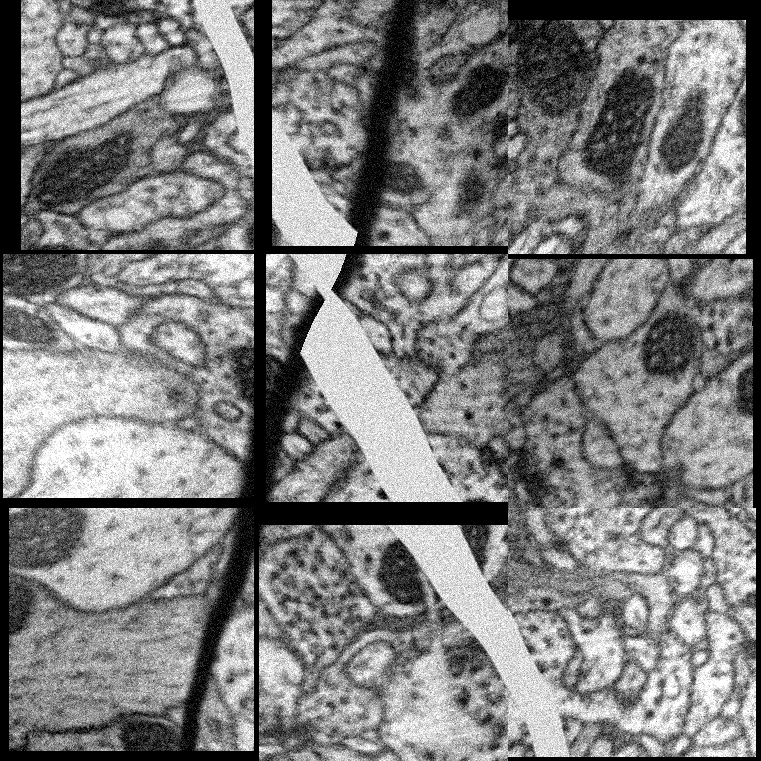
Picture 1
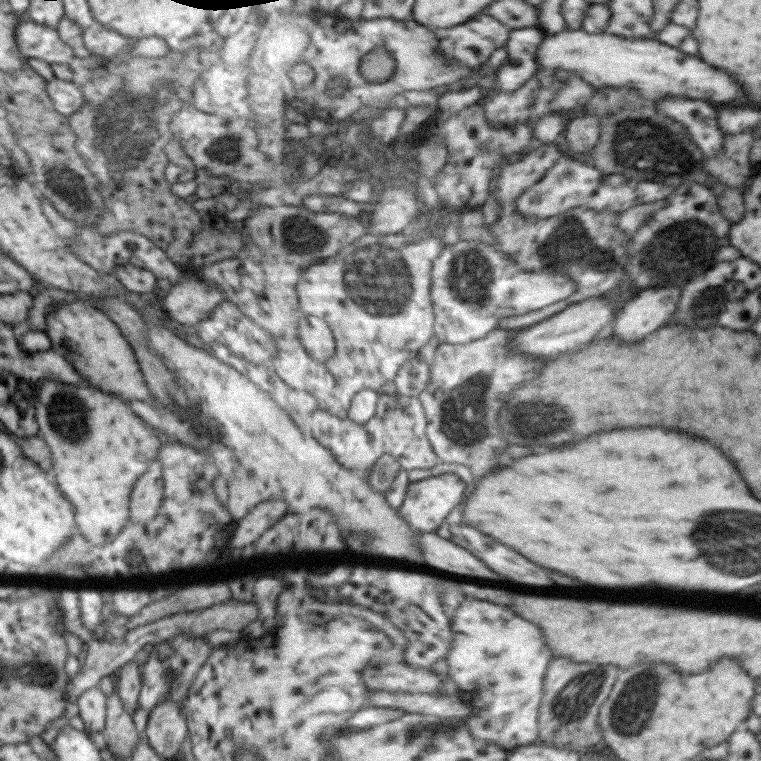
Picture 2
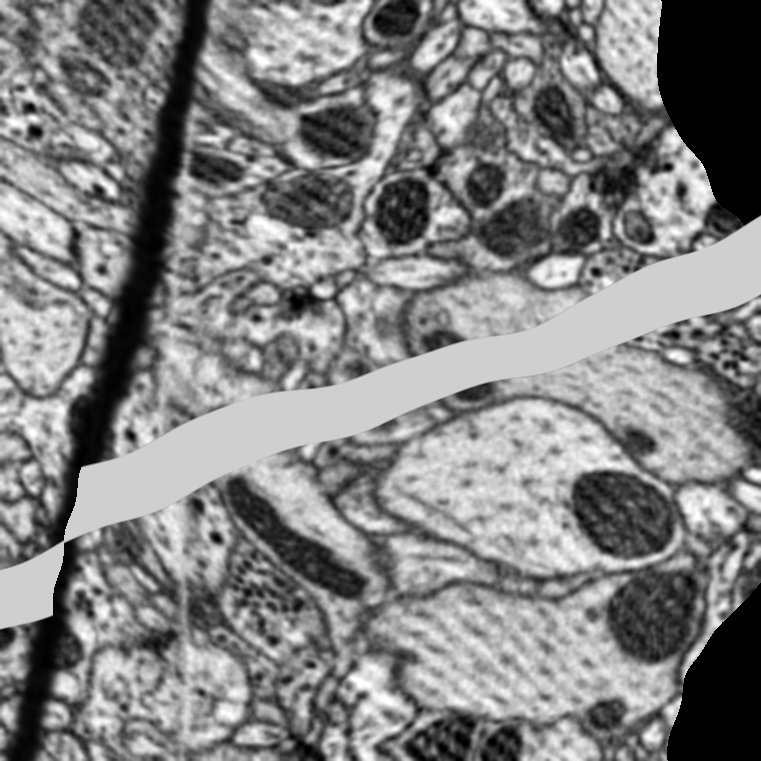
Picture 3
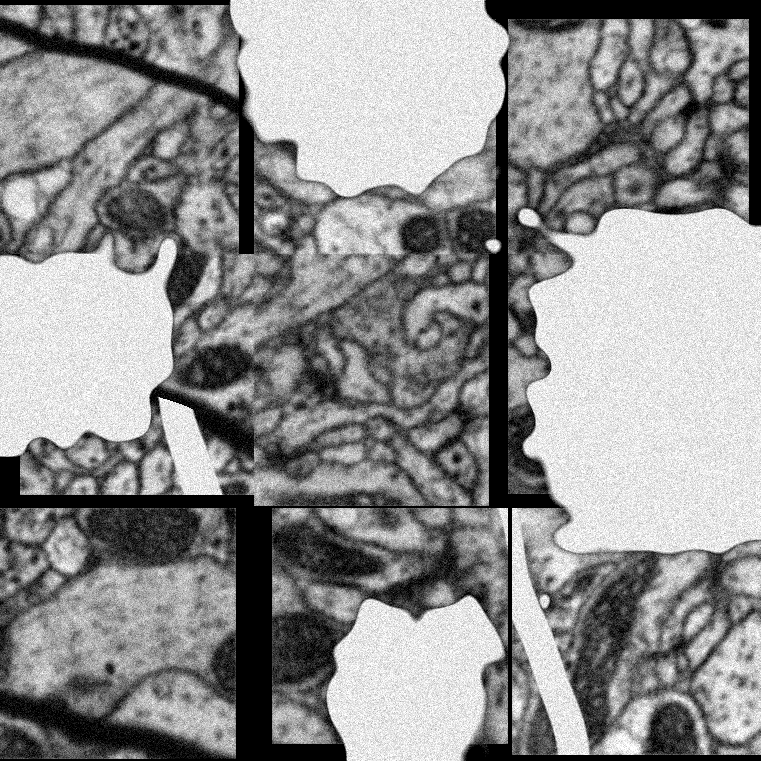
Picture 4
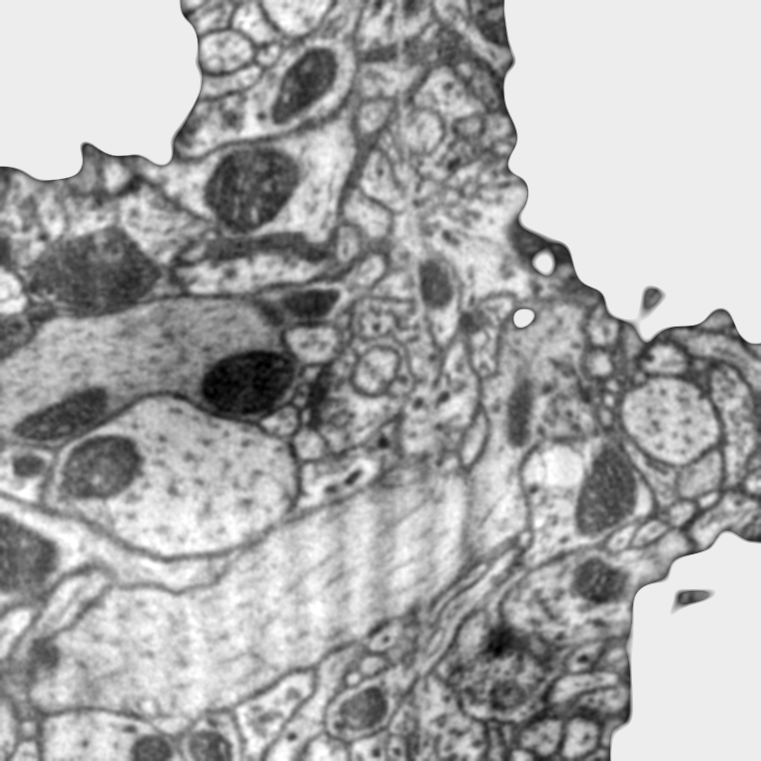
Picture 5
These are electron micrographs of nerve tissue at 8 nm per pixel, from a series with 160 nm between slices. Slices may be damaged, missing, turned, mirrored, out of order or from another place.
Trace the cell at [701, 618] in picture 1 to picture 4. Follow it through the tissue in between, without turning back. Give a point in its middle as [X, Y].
[220, 450]

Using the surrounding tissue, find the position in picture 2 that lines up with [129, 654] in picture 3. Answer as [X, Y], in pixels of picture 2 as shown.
[229, 666]

